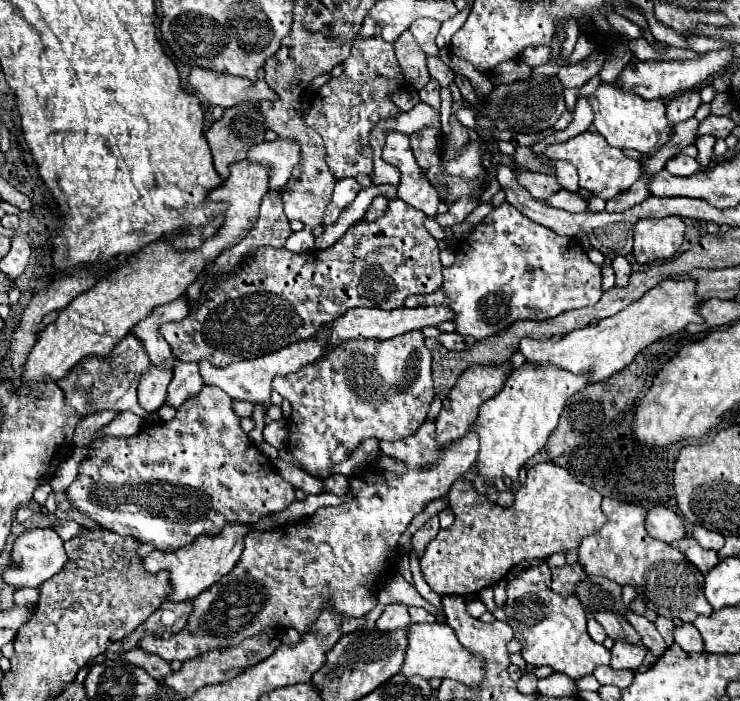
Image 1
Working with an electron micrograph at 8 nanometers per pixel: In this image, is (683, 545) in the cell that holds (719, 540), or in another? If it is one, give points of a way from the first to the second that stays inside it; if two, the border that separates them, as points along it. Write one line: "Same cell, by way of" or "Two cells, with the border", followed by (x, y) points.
Two cells, with the border (693, 536), (699, 542), (699, 545), (703, 547), (703, 549), (713, 550), (717, 552)

